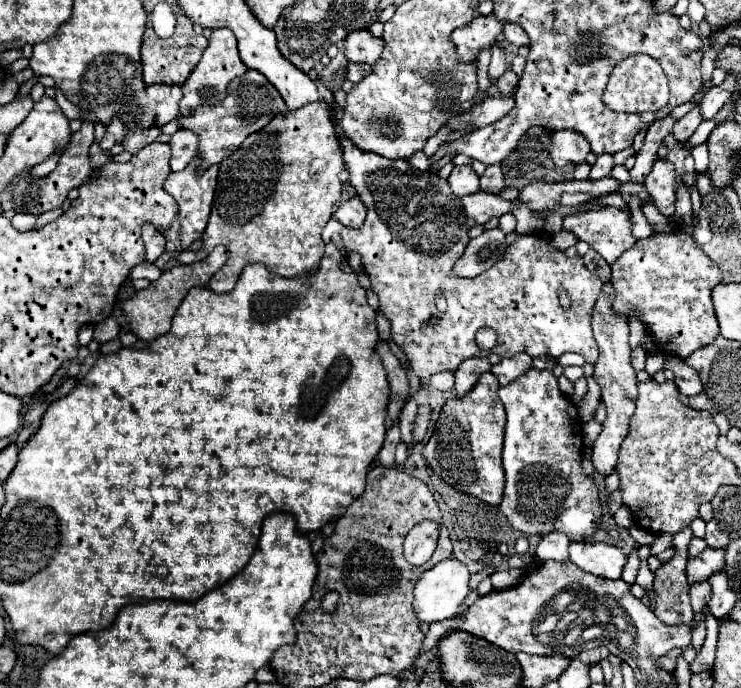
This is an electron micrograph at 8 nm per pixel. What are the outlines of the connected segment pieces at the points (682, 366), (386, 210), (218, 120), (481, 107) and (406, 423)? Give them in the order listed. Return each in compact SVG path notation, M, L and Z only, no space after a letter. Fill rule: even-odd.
M671 356L665 366L673 370L673 374L675 374L675 386L679 388L681 394L695 396L695 394L699 394L703 390L699 374L689 364L685 364L685 360L681 360L677 356Z
M339 132L339 138L345 166L349 170L349 184L357 190L357 196L367 206L367 218L361 228L341 230L345 250L357 250L361 254L363 270L371 280L373 292L377 292L379 296L379 306L383 314L391 322L391 338L397 346L405 350L407 358L411 358L411 366L421 380L427 380L429 376L443 370L457 370L457 366L465 358L489 356L489 352L495 352L501 358L511 358L519 352L527 352L531 358L559 358L565 352L577 352L585 356L585 362L597 362L599 350L597 342L593 340L591 312L603 283L597 278L597 274L585 268L583 258L579 254L567 258L561 250L549 246L549 238L545 234L523 234L513 246L507 248L507 254L493 268L489 268L477 278L459 278L451 272L451 268L457 260L455 238L469 238L465 226L467 216L463 212L461 198L451 192L447 180L441 180L435 172L429 170L415 170L405 160L389 160L377 154L363 152L355 148L343 132ZM559 290L565 290L569 294L569 310L561 308ZM439 292L443 292L449 300L447 312L437 312L435 308L435 294ZM431 316L439 316L437 328L429 324ZM483 326L493 328L497 332L497 344L493 350L481 350L475 344L475 334Z
M247 70L245 76L239 76L237 80L233 80L231 88L221 104L197 108L197 112L191 112L189 116L181 116L181 114L177 116L181 120L183 130L195 132L199 136L197 154L201 158L201 164L199 164L197 172L203 172L203 168L209 168L213 164L219 164L223 158L231 156L249 134L265 128L269 124L269 120L273 116L277 116L279 112L283 112L283 114L287 112L285 100L281 100L281 94L257 70Z
M497 94L497 96L485 98L481 104L477 104L469 112L453 116L453 120L449 120L449 124L445 124L445 128L441 128L441 132L433 134L433 138L429 138L425 142L425 154L427 156L433 156L435 150L453 132L469 130L469 128L483 128L483 126L489 126L489 124L501 120L503 116L507 116L513 110L513 104L515 104L515 96L513 94L509 94L509 96Z
M413 396L407 398L401 414L399 414L399 428L401 428L401 440L407 442L407 446L411 448L411 430L413 430L413 422L415 422L415 414L417 414L417 402L413 400Z

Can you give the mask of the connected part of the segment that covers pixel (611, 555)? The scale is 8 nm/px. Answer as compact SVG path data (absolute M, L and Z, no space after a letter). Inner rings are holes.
M571 542L569 560L581 570L601 578L621 578L627 556L621 548L605 542Z

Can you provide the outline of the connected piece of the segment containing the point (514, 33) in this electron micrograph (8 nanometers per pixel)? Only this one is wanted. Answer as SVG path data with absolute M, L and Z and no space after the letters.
M505 22L503 24L503 34L505 38L515 44L515 46L527 46L529 44L529 38L525 34L525 30L519 26L519 24L513 24L513 22Z

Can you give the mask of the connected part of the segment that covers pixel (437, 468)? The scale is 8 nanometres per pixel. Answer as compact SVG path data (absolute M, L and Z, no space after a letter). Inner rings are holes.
M491 372L481 374L477 384L463 398L449 400L443 406L433 426L433 434L423 448L423 458L441 480L493 506L501 504L505 484L501 462L505 410L497 396L497 390L497 378ZM455 440L459 444L457 452L453 450Z

